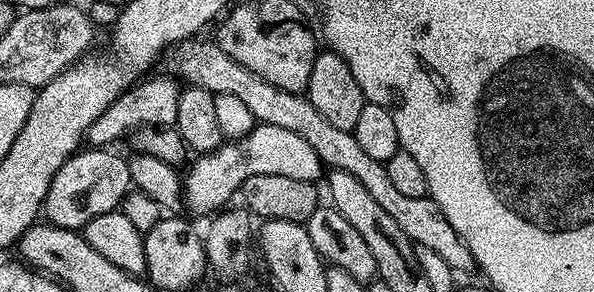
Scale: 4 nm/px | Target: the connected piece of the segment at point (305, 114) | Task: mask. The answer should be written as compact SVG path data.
M192 39L184 41L174 50L175 65L179 68L178 76L188 86L204 89L215 95L234 95L241 99L245 107L255 116L256 122L261 125L272 125L273 127L285 127L285 131L294 131L301 135L317 151L317 155L323 160L328 170L340 169L349 171L362 185L373 195L373 199L385 210L395 222L401 226L401 231L415 245L429 247L436 255L441 255L445 263L456 271L462 269L476 268L473 255L466 243L453 231L449 219L441 211L441 207L430 196L421 199L413 199L405 194L396 191L394 184L389 180L389 171L384 162L372 159L357 143L354 132L341 131L341 127L333 127L317 107L308 101L303 93L290 93L281 91L281 87L273 87L273 83L265 83L259 75L253 75L249 67L241 67L237 59L225 55L225 51L214 40L199 41L203 39Z

